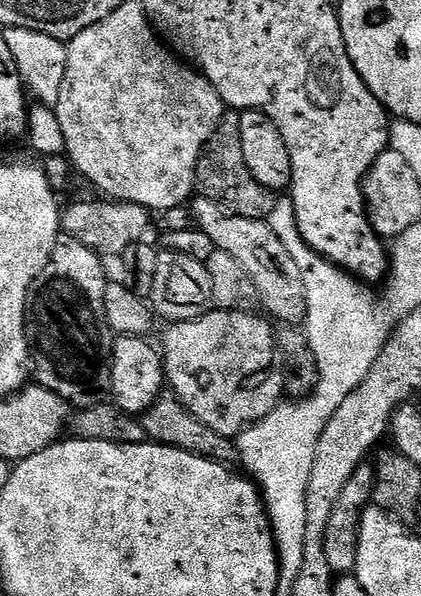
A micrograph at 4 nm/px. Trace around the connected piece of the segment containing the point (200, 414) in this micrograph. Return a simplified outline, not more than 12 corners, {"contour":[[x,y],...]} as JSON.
{"contour":[[213,309],[167,327],[171,393],[235,439],[285,397],[276,330]]}

